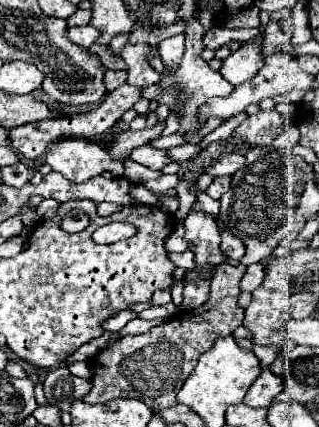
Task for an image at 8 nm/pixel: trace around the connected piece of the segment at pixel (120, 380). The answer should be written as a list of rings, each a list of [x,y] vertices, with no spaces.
[[[224,263],[212,275],[210,299],[198,307],[198,313],[174,315],[168,323],[150,329],[142,335],[126,335],[114,341],[106,351],[98,353],[94,359],[94,379],[92,389],[84,397],[86,403],[108,403],[128,395],[128,399],[144,401],[152,411],[162,411],[176,405],[176,393],[184,381],[194,371],[198,357],[206,353],[214,339],[220,335],[232,335],[236,327],[242,325],[244,309],[238,307],[240,279],[244,275],[244,265]]]

